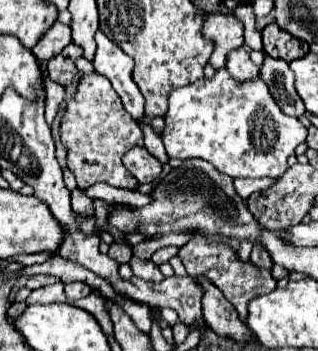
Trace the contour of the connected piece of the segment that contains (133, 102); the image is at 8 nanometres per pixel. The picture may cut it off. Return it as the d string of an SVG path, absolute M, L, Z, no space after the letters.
M101 31L95 33L95 43L97 43L97 53L95 53L95 61L93 67L97 73L105 75L113 89L119 93L127 113L137 121L137 123L145 123L149 125L155 135L163 133L163 117L155 117L155 119L147 119L143 113L143 95L139 91L139 87L135 87L133 79L131 79L131 57L125 55L123 51L119 51L119 47L115 47L115 43L111 43Z

